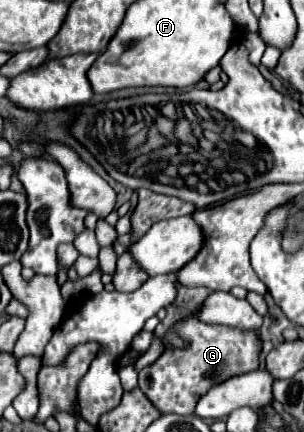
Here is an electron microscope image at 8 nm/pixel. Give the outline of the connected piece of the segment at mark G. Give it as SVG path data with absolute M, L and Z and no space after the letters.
M195 310L191 316L181 318L173 324L179 338L185 340L185 348L165 348L165 352L147 368L139 372L139 388L153 402L153 406L167 414L193 414L199 398L209 392L209 388L259 368L261 338L253 330L239 330L233 326L205 324Z

